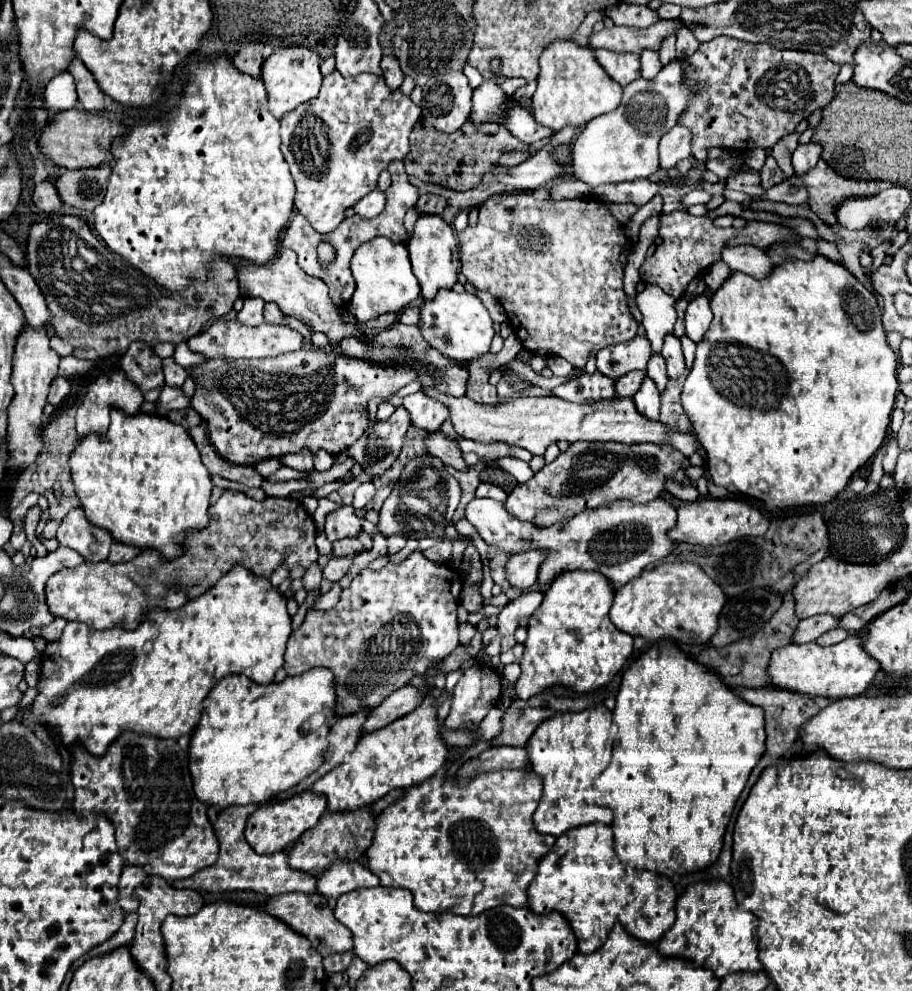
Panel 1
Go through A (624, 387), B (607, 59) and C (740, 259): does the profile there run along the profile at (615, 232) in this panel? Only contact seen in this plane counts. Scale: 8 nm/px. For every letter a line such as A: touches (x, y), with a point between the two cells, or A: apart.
A: apart
B: apart
C: apart

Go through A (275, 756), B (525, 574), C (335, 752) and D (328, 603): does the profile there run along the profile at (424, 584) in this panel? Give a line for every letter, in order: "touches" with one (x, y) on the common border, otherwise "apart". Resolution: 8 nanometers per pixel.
A: touches (334, 680)
B: apart
C: touches (355, 710)
D: touches (329, 608)

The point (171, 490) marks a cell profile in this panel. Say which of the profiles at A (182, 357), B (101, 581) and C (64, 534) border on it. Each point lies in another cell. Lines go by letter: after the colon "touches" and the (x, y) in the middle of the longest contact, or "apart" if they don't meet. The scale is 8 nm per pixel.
A: apart
B: touches (182, 541)
C: touches (96, 524)

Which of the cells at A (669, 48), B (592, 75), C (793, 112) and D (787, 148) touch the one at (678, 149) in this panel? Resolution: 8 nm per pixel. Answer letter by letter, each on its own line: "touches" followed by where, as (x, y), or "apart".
A: apart
B: apart
C: touches (691, 136)
D: apart

